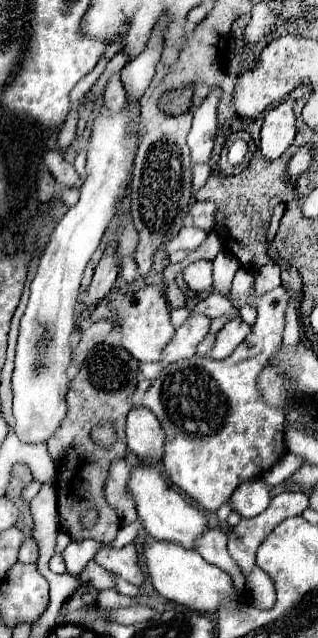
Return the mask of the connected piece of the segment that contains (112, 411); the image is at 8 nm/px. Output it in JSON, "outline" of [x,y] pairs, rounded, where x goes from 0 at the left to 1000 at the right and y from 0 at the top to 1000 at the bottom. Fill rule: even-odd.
{"outline":[[[333,538],[308,541],[264,566],[252,585],[233,591],[226,607],[214,613],[214,647],[170,685],[151,691],[151,707],[164,716],[195,710],[195,723],[182,732],[182,807],[195,829],[226,845],[302,845],[321,851],[346,851],[365,845],[371,810],[358,798],[327,788],[327,751],[340,741],[340,729],[358,719],[384,719],[396,707],[390,688],[390,663],[403,644],[421,638],[415,616],[434,600],[434,566],[415,563],[384,544],[346,544]],[[308,663],[358,663],[365,669],[365,694],[346,704],[277,691],[277,682]],[[270,798],[308,801],[308,817],[296,823],[258,823],[258,807]]]}

